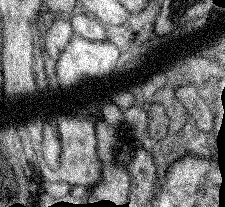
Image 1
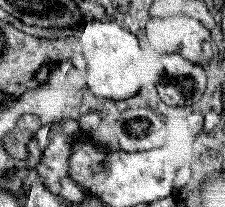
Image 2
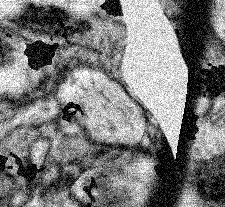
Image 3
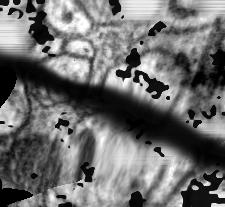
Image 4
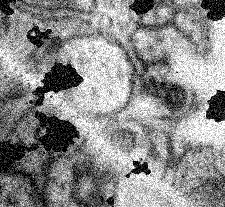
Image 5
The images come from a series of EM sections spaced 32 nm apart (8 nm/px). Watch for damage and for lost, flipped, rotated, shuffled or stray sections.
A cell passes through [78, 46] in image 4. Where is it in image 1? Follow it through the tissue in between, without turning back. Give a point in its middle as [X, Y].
[87, 27]

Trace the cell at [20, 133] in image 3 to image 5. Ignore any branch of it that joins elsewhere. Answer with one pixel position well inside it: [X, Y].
[26, 130]

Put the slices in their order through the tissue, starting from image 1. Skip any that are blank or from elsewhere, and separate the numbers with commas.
1, 5, 2, 3, 4

